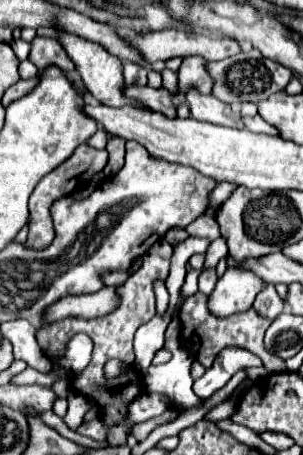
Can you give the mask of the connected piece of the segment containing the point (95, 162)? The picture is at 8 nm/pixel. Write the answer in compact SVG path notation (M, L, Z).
M80 145L72 157L68 157L60 167L56 167L56 171L48 173L34 189L32 197L30 197L30 221L28 221L28 239L26 239L26 247L28 249L44 249L52 243L54 239L54 225L52 225L52 217L50 217L50 207L56 199L70 195L74 189L84 187L90 183L90 179L104 169L108 161L108 151L98 151L92 149L90 145Z

